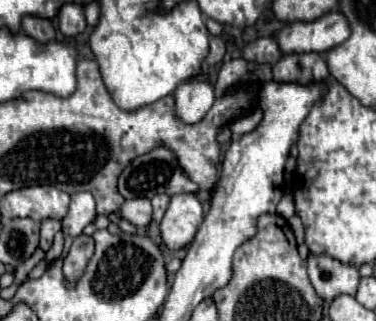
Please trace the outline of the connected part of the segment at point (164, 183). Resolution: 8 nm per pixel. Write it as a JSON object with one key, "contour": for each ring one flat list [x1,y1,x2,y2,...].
{"contour":[[159,143,153,151,137,157,135,161,131,161,121,177,119,177,119,193,125,199,133,199,133,197,147,197,151,199,157,193,165,193,165,195,177,195,177,193,199,193,199,185,193,183,185,171,181,171,181,165,177,163,177,157,171,149,167,149,163,143]]}

